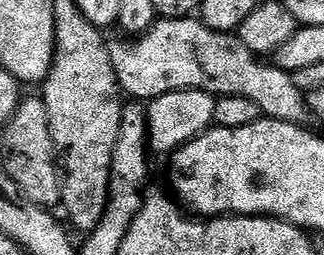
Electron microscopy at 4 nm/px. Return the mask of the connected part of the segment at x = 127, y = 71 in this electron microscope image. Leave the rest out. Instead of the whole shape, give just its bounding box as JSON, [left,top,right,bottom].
[111,17,306,124]

